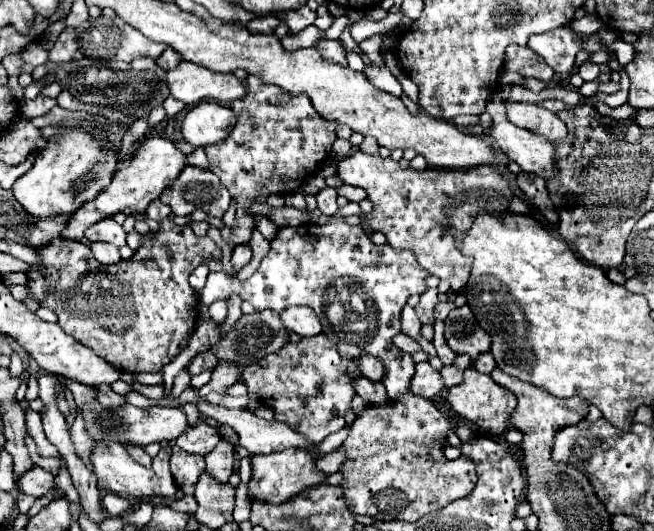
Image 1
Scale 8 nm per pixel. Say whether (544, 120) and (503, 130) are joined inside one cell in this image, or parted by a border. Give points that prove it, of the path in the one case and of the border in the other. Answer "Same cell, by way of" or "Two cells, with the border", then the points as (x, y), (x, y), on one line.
Two cells, with the border (507, 103), (507, 118), (515, 126), (541, 134), (549, 142), (556, 143)

